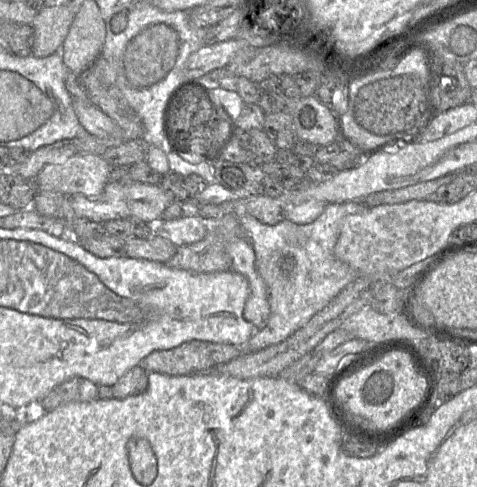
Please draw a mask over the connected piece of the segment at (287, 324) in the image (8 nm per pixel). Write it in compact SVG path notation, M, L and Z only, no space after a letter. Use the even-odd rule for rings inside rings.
M359 202L326 204L323 213L310 224L296 224L284 220L276 225L266 225L255 217L236 210L246 237L255 250L255 266L263 278L270 304L270 318L262 329L255 330L251 339L241 347L243 352L253 352L277 344L307 324L326 307L359 274L340 261L334 248L339 238L341 224L347 216L368 208Z

